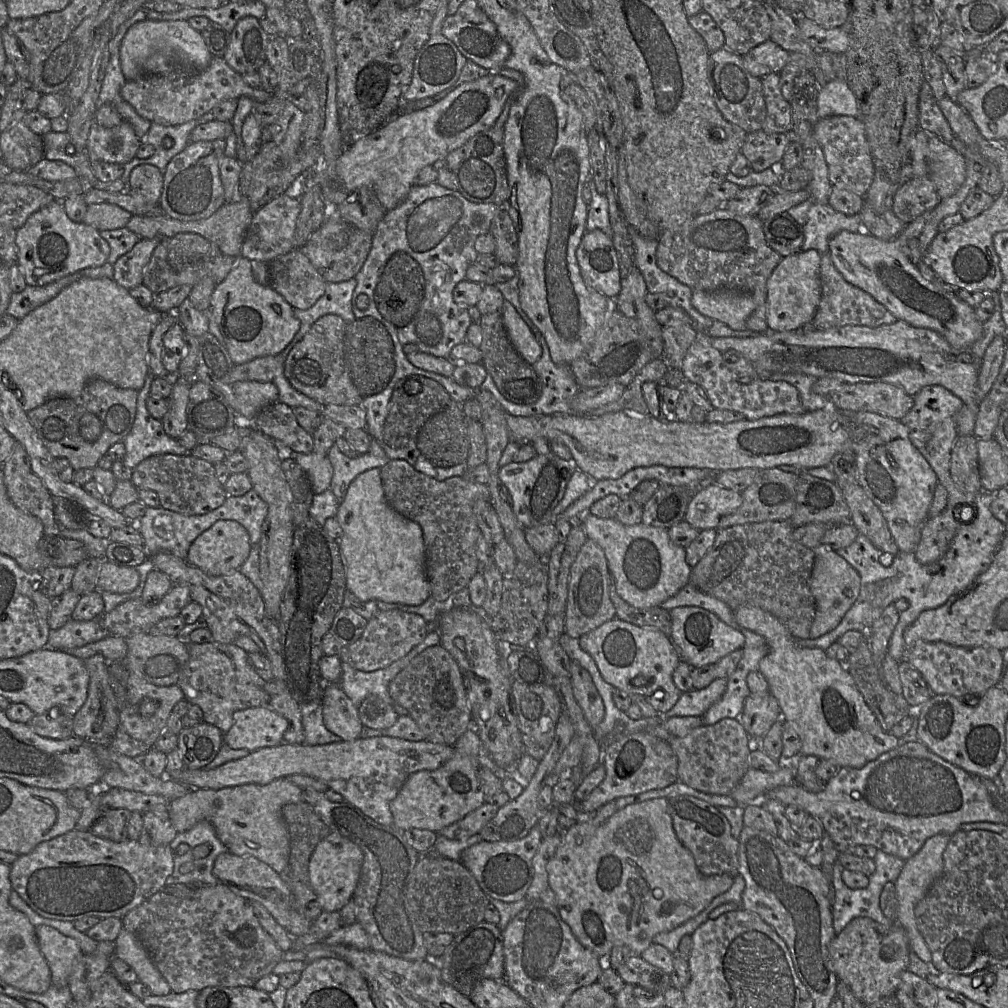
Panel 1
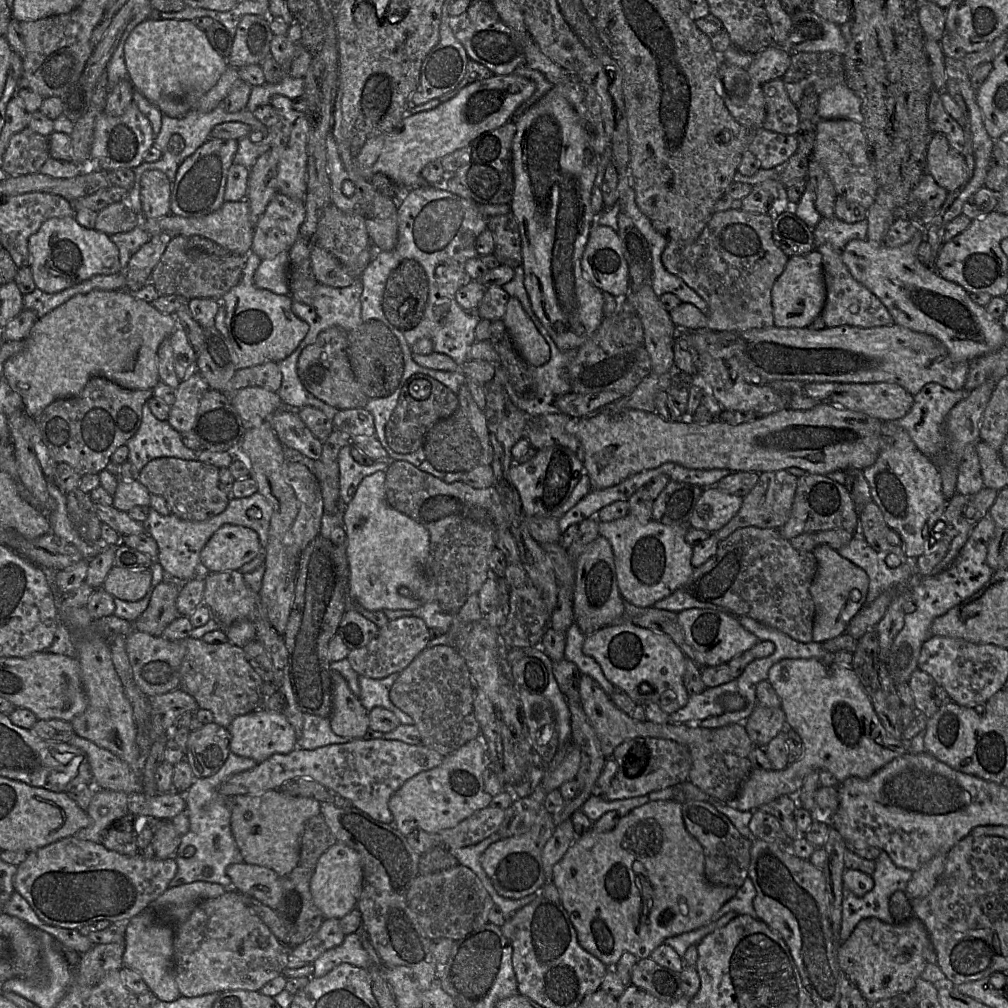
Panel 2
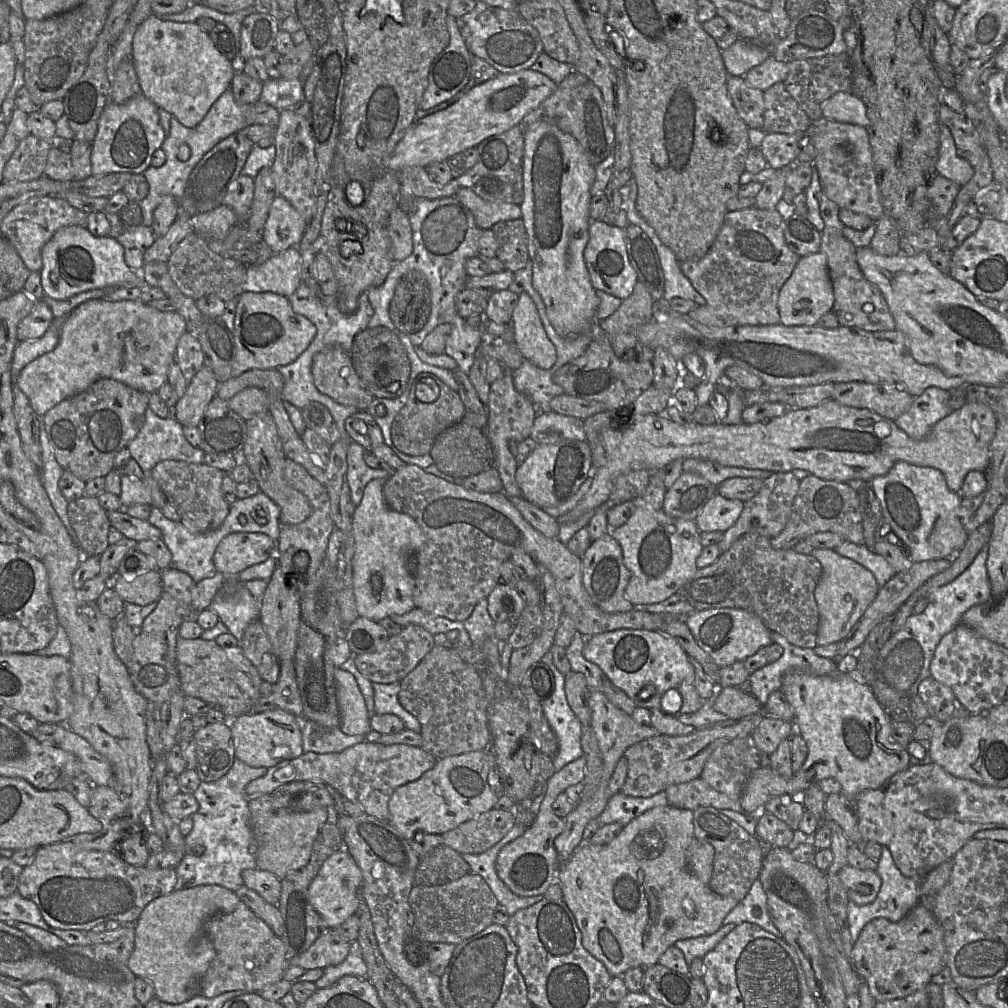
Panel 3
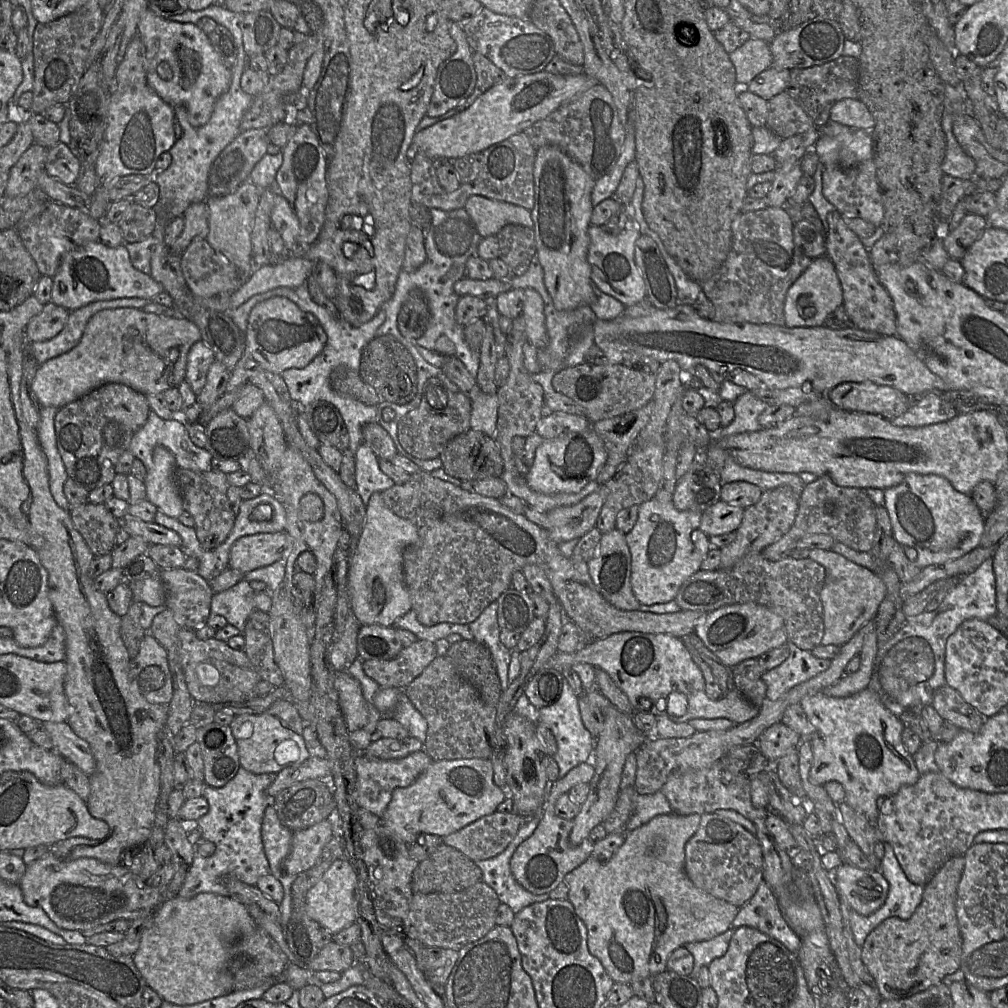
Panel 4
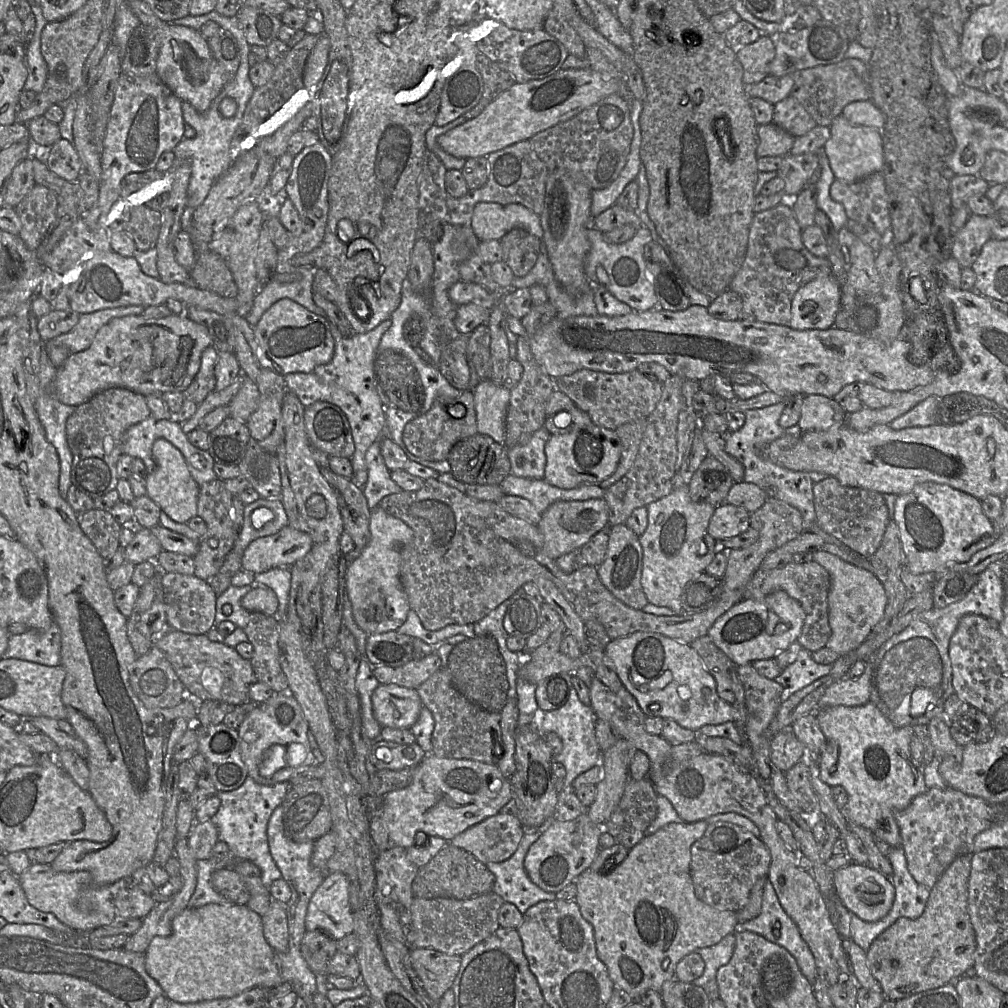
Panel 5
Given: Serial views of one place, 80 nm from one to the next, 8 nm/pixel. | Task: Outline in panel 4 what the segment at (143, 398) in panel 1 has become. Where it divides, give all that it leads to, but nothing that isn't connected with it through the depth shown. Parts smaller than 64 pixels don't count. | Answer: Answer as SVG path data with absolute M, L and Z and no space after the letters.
M151 410L145 424L132 437L127 451L142 461L147 473L153 467L153 450L156 446L167 448L174 455L177 467L197 472L212 470L212 455L205 448L199 448L192 443L186 429L186 422L181 417L174 416L164 420Z

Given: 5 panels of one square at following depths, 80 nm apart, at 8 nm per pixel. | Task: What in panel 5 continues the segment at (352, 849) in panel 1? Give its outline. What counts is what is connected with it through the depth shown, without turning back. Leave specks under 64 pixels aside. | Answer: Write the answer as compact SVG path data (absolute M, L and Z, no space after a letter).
M328 872L313 894L306 914L306 930L322 930L334 940L354 932L350 881L340 872Z

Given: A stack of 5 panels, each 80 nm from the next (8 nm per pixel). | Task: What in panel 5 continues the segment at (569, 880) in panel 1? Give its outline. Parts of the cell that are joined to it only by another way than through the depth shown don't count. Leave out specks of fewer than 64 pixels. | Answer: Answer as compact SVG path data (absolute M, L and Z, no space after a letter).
M669 823L652 834L646 834L629 849L625 860L612 873L599 874L591 869L575 879L575 902L585 920L593 927L596 952L606 965L614 986L638 999L648 990L659 992L665 982L675 979L677 963L698 949L717 944L726 935L735 932L736 912L717 910L697 898L690 875L691 847L700 839L708 823Z

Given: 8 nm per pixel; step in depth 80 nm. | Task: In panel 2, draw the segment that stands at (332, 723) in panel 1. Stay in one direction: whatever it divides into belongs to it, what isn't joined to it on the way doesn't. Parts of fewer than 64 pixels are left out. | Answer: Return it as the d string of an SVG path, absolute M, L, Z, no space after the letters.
M331 670L331 680L333 707L329 720L332 731L342 737L363 738L369 730L368 711L339 672Z

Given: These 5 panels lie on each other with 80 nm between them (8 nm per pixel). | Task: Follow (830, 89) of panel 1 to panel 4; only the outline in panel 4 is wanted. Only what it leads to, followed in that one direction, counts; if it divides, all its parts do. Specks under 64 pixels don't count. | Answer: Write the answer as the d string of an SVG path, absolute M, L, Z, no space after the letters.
M846 98L836 102L830 111L830 121L871 131L875 121L867 106L859 99Z

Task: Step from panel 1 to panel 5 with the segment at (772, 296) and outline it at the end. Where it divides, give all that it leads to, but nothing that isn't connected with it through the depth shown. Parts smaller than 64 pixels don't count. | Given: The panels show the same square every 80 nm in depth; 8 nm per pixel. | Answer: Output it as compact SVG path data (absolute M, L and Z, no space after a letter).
M833 273L817 276L794 295L789 327L795 330L832 328L841 296L841 283Z

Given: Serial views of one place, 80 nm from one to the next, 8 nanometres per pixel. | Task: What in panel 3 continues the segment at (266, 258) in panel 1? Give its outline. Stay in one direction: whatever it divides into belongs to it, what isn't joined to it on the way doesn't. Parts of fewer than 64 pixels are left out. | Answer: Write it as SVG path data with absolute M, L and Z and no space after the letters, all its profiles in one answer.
M276 195L269 209L263 231L263 242L274 254L300 243L307 222L282 196Z

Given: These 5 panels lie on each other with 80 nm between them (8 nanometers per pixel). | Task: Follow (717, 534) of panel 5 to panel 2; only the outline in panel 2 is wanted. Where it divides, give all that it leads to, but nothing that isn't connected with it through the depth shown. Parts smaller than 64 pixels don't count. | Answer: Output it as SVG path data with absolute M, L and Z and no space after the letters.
M716 486L704 488L688 524L716 533L737 514L742 502L742 497L722 492Z

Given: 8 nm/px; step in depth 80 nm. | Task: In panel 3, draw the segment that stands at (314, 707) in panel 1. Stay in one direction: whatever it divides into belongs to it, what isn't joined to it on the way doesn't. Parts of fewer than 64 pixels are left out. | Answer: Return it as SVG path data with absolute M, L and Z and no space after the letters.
M305 719L301 735L303 751L319 754L341 752L366 741L365 735L350 736L339 728L327 729L309 719Z

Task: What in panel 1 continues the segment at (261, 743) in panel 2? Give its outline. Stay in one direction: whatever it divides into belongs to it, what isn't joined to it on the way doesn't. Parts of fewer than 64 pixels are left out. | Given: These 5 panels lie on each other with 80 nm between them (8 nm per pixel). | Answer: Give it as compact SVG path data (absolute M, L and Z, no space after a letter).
M269 706L238 710L233 714L231 728L224 734L224 743L233 749L253 752L283 743L287 728L287 719Z

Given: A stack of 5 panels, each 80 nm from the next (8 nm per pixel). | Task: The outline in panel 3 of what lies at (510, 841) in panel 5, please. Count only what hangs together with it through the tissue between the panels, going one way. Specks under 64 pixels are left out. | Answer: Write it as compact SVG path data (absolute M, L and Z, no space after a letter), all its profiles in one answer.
M492 808L440 836L443 845L460 854L481 854L501 841L515 824L512 811Z

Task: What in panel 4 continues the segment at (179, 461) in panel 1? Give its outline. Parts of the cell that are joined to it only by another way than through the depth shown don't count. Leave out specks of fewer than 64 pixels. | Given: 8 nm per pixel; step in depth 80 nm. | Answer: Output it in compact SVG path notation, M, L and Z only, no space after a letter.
M177 467L174 474L184 511L195 521L194 529L199 542L206 550L217 548L228 538L236 518L227 498L227 475L217 470L197 472L181 467Z

